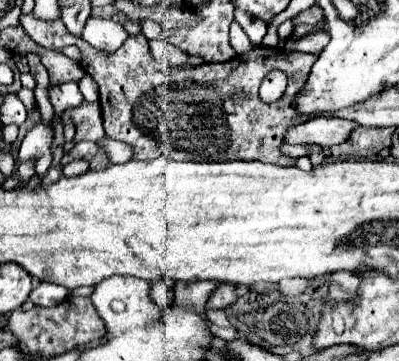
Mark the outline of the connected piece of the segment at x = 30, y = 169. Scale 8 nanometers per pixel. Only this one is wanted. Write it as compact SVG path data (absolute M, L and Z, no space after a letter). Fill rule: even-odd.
M26 160L26 162L20 162L20 164L18 164L20 182L28 182L34 174L36 174L36 170L34 170L34 160ZM20 166L22 166L22 168L20 168Z

